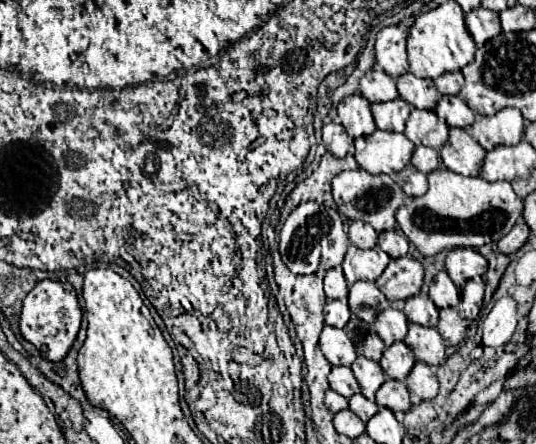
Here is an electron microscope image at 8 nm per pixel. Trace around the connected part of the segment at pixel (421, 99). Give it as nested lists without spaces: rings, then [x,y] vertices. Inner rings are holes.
[[[403,73],[397,79],[397,89],[401,99],[415,105],[417,109],[433,109],[439,99],[439,91],[435,89],[431,79],[419,79],[413,73]]]

